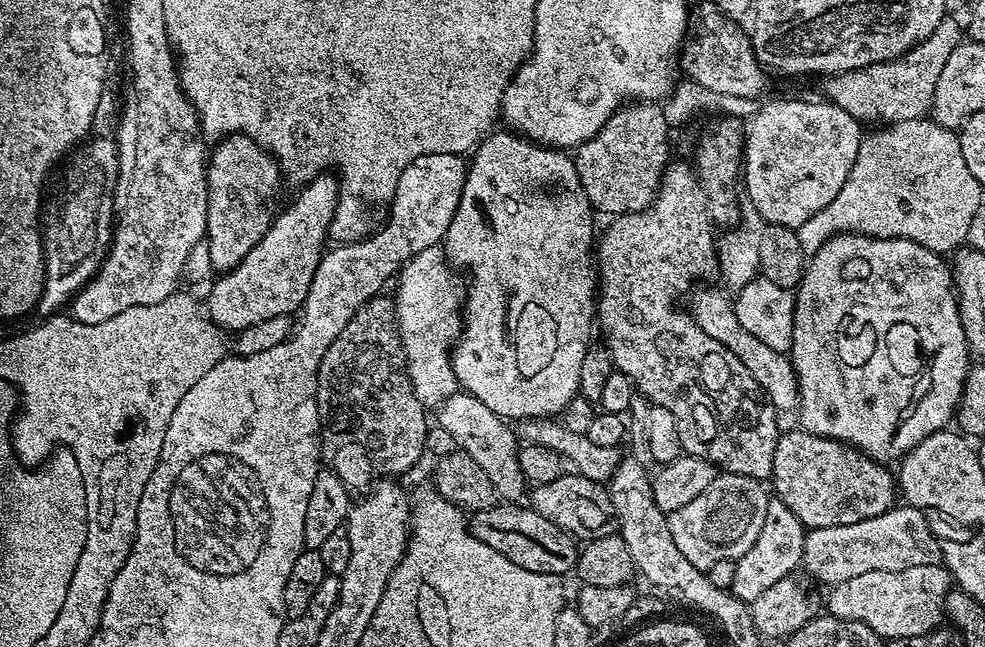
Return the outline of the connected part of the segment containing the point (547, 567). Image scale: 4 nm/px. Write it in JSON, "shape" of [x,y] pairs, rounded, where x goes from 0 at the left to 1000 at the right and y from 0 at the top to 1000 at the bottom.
{"shape":[[[508,776],[492,791],[478,793],[479,828],[485,832],[485,838],[506,850],[506,856],[518,862],[518,869],[530,875],[530,881],[542,881],[546,887],[559,890],[573,887],[576,878],[578,883],[579,867],[586,858],[587,847],[581,842],[580,832],[573,824],[576,821],[557,798],[552,798],[539,782],[531,785],[530,781],[528,776]]]}

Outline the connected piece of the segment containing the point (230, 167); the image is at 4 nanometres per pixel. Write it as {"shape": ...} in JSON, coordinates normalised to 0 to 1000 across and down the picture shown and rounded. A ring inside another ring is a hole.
{"shape":[[[246,209],[226,212],[225,223],[219,236],[214,236],[210,249],[211,261],[211,355],[209,374],[212,385],[212,397],[220,422],[226,423],[243,408],[244,397],[249,396],[253,383],[260,379],[260,372],[268,366],[278,338],[278,328],[268,321],[268,309],[276,303],[284,291],[286,267],[284,255],[277,247],[273,235],[269,235],[263,223],[253,219],[252,213]]]}

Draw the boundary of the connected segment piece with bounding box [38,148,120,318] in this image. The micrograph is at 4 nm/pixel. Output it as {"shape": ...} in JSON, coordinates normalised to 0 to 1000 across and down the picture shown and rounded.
{"shape":[[[85,229],[78,233],[76,241],[81,274],[77,278],[77,292],[70,300],[63,325],[65,377],[61,377],[61,389],[54,389],[51,383],[47,389],[45,454],[39,471],[39,482],[45,491],[60,484],[64,478],[61,474],[64,470],[66,474],[101,420],[110,394],[110,385],[114,380],[116,304],[120,297],[119,272],[122,267],[121,232],[114,235],[114,229],[97,229],[96,233],[90,233]]]}

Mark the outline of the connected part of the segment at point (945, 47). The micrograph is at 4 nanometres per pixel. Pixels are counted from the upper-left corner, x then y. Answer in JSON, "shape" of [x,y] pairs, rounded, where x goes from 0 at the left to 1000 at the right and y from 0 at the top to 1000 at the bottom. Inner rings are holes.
{"shape":[[[960,25],[944,60],[938,62],[912,93],[899,97],[885,97],[881,104],[867,110],[846,113],[836,124],[836,148],[842,159],[849,161],[853,168],[874,192],[884,189],[884,196],[893,198],[897,193],[911,192],[913,187],[933,184],[941,173],[952,148],[956,107],[964,90],[970,71],[978,66],[979,46],[975,32]]]}

